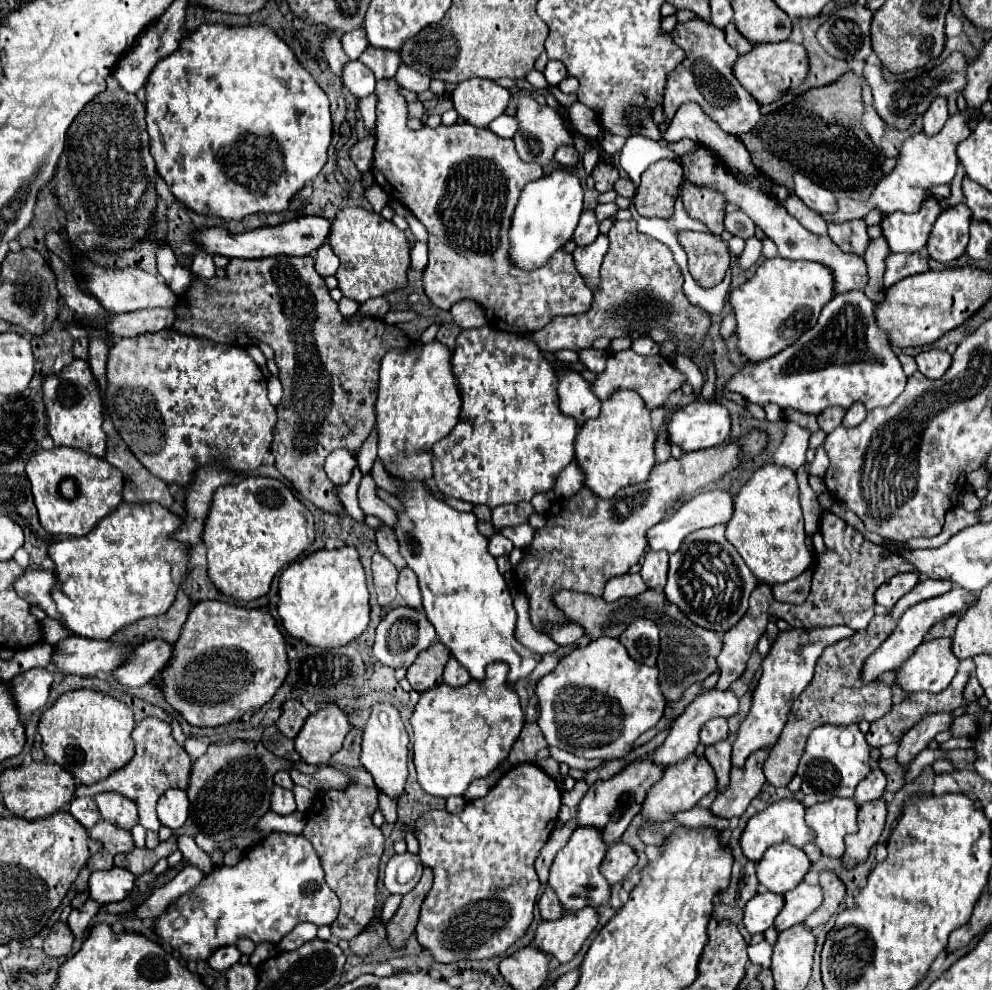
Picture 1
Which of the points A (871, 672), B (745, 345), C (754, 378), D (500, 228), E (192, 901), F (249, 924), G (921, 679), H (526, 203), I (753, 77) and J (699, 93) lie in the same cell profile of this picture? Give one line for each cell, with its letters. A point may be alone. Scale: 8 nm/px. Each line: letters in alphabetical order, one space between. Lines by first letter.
A
B
C
D
E F
G
H
I
J

